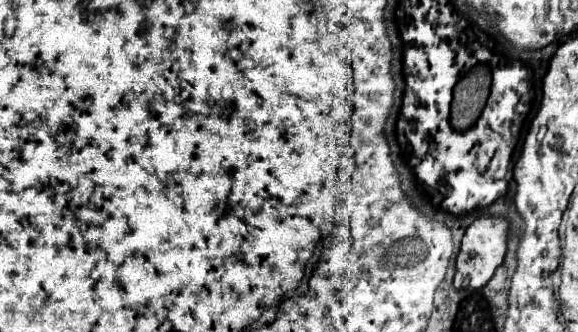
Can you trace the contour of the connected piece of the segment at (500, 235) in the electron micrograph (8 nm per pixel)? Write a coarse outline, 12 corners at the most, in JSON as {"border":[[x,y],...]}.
{"border":[[481,217],[457,255],[455,289],[481,289],[503,263],[509,223]]}

